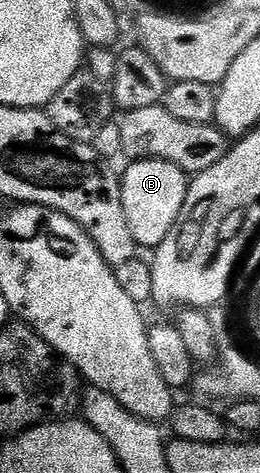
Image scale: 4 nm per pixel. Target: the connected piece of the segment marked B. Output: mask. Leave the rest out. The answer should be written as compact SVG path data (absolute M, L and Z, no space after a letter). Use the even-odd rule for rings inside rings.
M134 159L128 165L130 167L126 169L125 175L120 176L123 213L127 213L127 225L131 229L131 234L135 236L138 248L156 249L160 243L167 241L167 233L175 229L183 213L190 176L186 175L183 169L179 169L179 165L171 165L171 161L162 159Z

